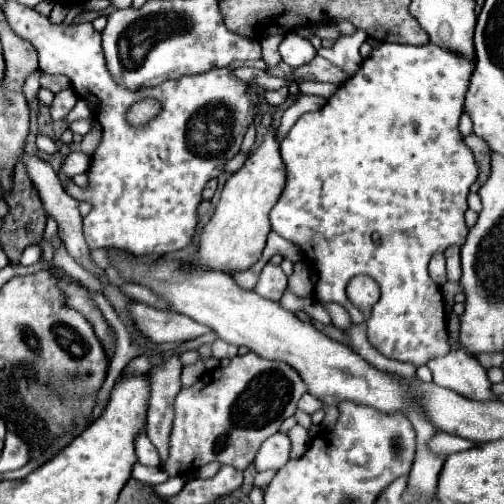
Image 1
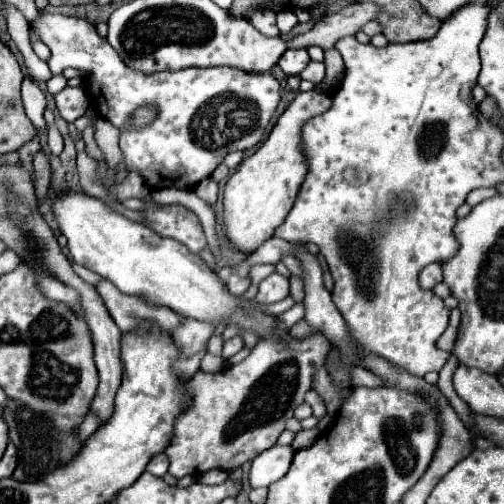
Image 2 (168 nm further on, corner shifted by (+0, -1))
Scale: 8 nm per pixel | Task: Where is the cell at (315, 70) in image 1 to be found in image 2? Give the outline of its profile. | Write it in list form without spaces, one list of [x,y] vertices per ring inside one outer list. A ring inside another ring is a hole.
[[[310,61],[306,69],[304,69],[299,76],[302,80],[307,80],[314,83],[314,85],[318,85],[318,83],[322,83],[324,75],[326,75],[324,63],[314,63],[314,61]]]

